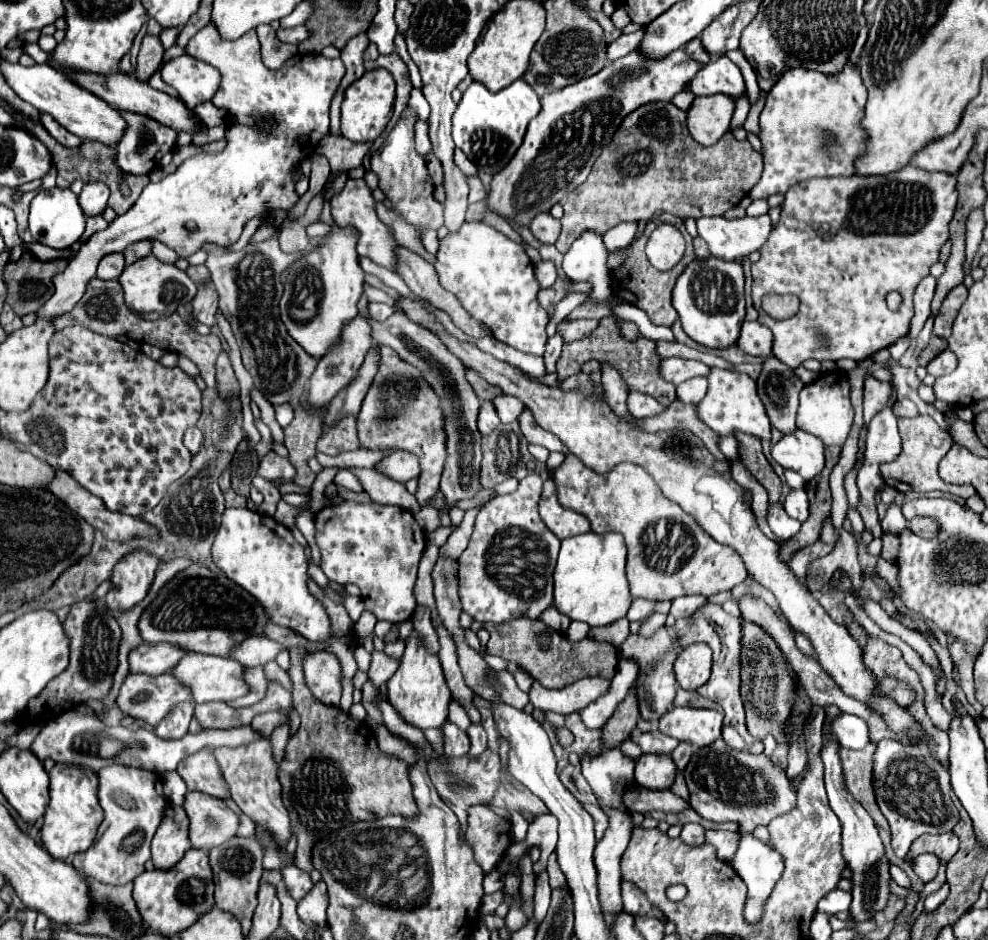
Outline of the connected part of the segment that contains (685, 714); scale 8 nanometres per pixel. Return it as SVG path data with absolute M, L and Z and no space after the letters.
M673 707L659 719L659 729L665 735L693 743L695 747L705 747L715 739L719 739L721 727L723 727L723 713L713 709Z

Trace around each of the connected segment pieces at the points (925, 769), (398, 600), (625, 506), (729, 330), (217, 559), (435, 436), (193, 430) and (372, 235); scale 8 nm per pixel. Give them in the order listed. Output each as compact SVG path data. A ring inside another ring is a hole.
M879 741L877 749L873 753L873 791L877 805L891 827L891 845L895 855L901 861L907 861L913 865L913 857L909 857L911 843L925 835L925 833L949 833L959 823L959 811L951 801L951 783L949 783L949 771L929 753L925 745L903 745L899 741Z
M343 501L339 505L329 505L315 513L317 527L317 545L321 549L321 569L323 573L339 585L357 585L361 589L365 609L371 611L377 619L385 619L391 623L405 621L413 615L417 601L413 595L417 565L425 549L425 531L417 525L413 527L413 515L397 505L377 505L377 503L355 503Z
M575 455L565 457L563 465L549 473L559 489L559 503L563 507L569 507L581 515L585 515L591 521L593 533L605 533L615 531L625 537L627 543L627 579L631 585L631 595L641 599L653 599L653 601L673 601L683 595L703 595L711 597L719 591L731 591L735 585L743 583L747 579L747 569L737 555L735 549L725 547L713 537L709 537L679 505L665 499L657 483L645 473L645 469L621 463L611 473L599 475L593 469L585 467Z
M711 255L687 265L673 289L673 307L679 313L683 331L693 341L709 349L725 349L735 345L745 319L743 283L743 267L737 261L721 261Z
M247 507L245 509L225 509L223 521L219 525L217 537L211 547L211 555L213 555L213 563L231 581L241 585L245 591L249 591L259 601L259 605L263 605L263 609L265 609L265 613L269 613L271 621L297 631L299 635L303 635L311 643L329 641L329 633L333 633L333 629L331 629L331 621L325 615L325 607L319 605L315 601L315 597L307 591L309 575L307 575L305 549L301 543L295 541L293 533L285 525L277 523L273 517L261 515L257 511L249 511Z
M381 345L379 349L379 369L373 383L363 399L361 411L357 415L357 433L361 447L383 451L383 449L405 449L421 459L419 489L415 493L421 507L427 507L437 491L439 479L445 465L445 431L441 425L441 401L431 385L421 377L421 371L407 361L401 361L397 351ZM391 401L401 401L399 409L391 409Z
M189 427L187 431L185 431L185 437L183 437L183 443L185 443L185 447L191 451L191 455L195 455L197 451L199 451L199 445L201 445L201 439L203 439L203 435L201 435L201 431L197 429L197 427Z
M349 179L343 191L331 197L331 215L337 225L353 225L359 231L357 237L357 253L369 257L373 263L395 271L397 269L397 247L399 243L395 241L395 235L389 231L385 223L379 221L377 211L375 211L375 199L371 195L371 189L363 179Z

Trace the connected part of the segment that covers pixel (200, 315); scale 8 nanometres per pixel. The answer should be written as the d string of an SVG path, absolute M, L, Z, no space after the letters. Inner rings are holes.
M197 285L197 297L191 301L191 307L199 323L209 327L217 325L215 315L219 311L219 305L217 305L217 291L213 289L213 285Z

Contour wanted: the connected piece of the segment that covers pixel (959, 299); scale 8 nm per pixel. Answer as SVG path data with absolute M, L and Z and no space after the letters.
M957 285L955 289L951 289L951 293L945 297L941 309L939 309L939 315L935 317L935 327L933 327L933 333L941 339L949 339L951 337L951 325L961 309L961 305L965 303L967 299L967 287L965 285Z

